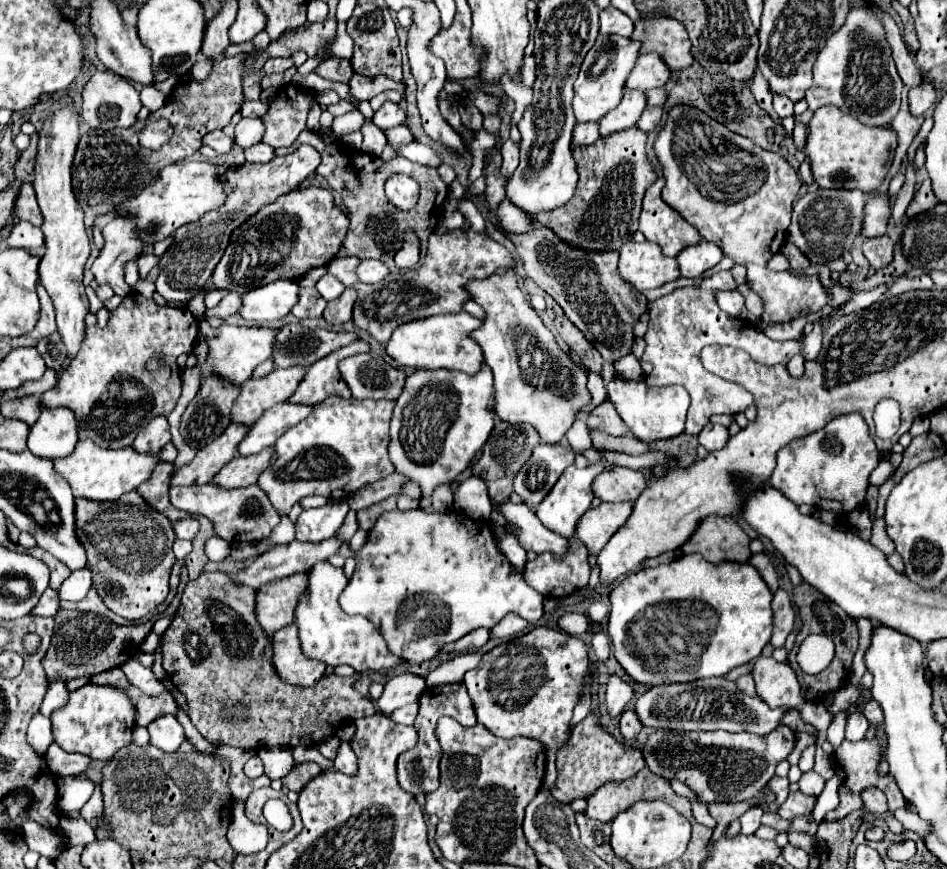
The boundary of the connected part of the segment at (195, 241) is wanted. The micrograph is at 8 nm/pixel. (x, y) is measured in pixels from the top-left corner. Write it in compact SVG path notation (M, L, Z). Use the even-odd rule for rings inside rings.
M304 144L296 152L292 152L288 156L276 156L268 164L244 162L244 164L228 166L224 176L218 178L224 184L226 202L220 208L206 212L200 220L180 226L174 232L174 242L170 244L170 248L158 262L160 274L156 280L156 290L162 294L162 298L188 302L194 296L194 292L190 292L190 290L202 290L206 280L214 272L216 264L220 262L220 258L230 242L232 232L240 224L244 224L250 216L254 216L260 208L272 204L280 196L296 190L298 184L304 182L318 168L318 164L320 164L320 154L312 146Z

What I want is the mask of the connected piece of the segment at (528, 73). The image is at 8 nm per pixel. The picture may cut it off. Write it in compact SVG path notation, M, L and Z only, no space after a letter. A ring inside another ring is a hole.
M526 56L526 58L524 58L522 84L524 84L524 86L530 86L530 88L532 88L534 80L536 80L536 60L534 60L534 56Z

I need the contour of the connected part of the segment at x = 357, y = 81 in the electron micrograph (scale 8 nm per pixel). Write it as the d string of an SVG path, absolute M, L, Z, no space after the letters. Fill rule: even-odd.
M354 74L352 80L350 80L350 92L356 100L372 100L380 92L398 90L398 86L400 86L400 82L394 82L386 76L368 78L368 76L362 76L362 74Z

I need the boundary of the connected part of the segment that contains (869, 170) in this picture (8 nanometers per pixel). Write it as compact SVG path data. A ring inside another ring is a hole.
M824 106L814 112L808 124L804 150L812 166L814 182L820 188L860 188L862 192L874 192L886 178L896 146L898 138L892 128L868 128L856 118L844 116L838 108Z

